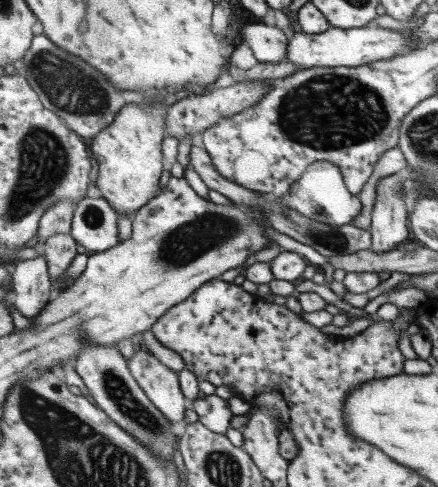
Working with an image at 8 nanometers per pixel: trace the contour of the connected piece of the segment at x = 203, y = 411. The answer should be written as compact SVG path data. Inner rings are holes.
M210 394L208 397L199 396L190 402L198 415L198 421L208 426L212 431L225 434L230 430L232 409L226 399Z

